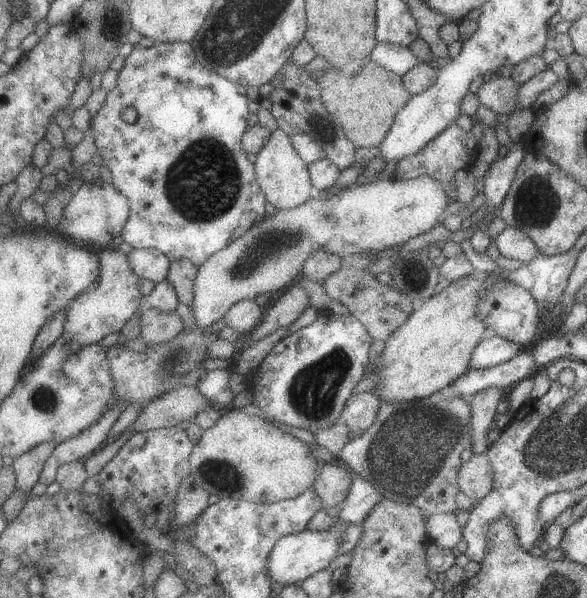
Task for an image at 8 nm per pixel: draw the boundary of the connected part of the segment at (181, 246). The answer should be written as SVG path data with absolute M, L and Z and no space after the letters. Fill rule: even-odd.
M143 37L133 46L131 53L125 58L119 84L108 93L105 106L99 110L99 114L94 118L94 123L90 125L90 128L95 129L97 154L103 159L103 166L108 168L111 173L112 183L119 189L119 192L129 198L131 212L129 222L123 229L123 240L135 249L157 249L170 257L171 261L187 259L200 267L216 252L227 248L237 238L247 234L250 228L255 227L255 224L259 224L267 218L267 210L265 210L268 201L266 192L258 182L255 163L249 162L248 152L243 144L243 138L249 127L247 119L252 113L250 103L247 87L235 84L218 72L211 72L211 69L205 68L199 62L192 42L162 43L153 40L153 38ZM125 108L135 108L139 113L139 118L133 125L126 124L123 119L122 114Z

